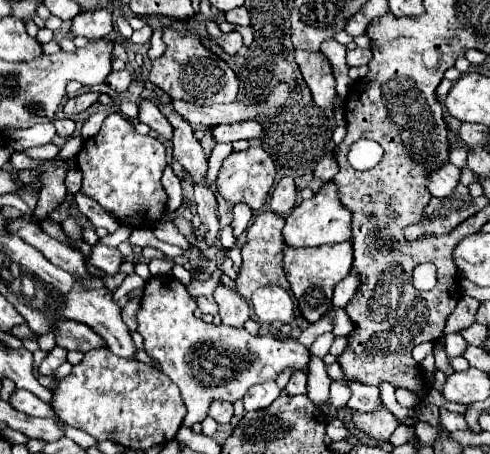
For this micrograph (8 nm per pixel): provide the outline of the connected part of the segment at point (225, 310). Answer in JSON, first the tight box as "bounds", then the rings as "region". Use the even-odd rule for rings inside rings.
{"bounds":[213,284,249,326],"region":[[[217,284],[213,290],[213,298],[219,304],[219,316],[223,324],[243,326],[245,320],[249,320],[249,304],[235,290],[227,288],[225,284]]]}

